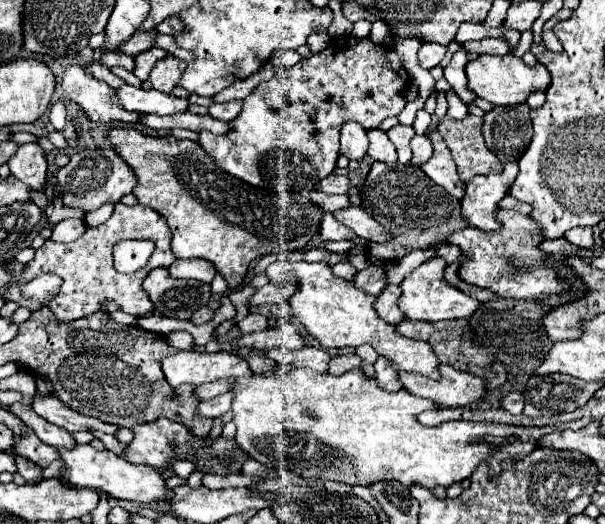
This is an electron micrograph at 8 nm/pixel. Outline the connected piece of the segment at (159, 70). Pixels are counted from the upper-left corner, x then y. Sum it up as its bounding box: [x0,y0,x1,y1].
[147,57,185,93]

